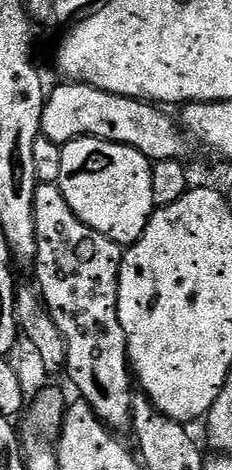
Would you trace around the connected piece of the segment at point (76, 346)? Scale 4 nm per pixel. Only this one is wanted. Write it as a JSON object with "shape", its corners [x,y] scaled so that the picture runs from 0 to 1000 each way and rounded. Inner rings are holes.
{"shape":[[[172,391],[155,400],[147,457],[164,543],[138,574],[164,581],[159,615],[284,726],[293,757],[280,802],[302,802],[306,817],[336,828],[332,845],[388,862],[397,877],[414,877],[422,891],[466,913],[496,919],[556,917],[578,894],[586,821],[569,811],[560,760],[543,747],[543,717],[509,662],[509,589],[526,568],[530,526],[466,511],[466,502],[414,494],[414,485],[379,485],[379,477],[362,477],[362,468],[345,468],[345,460],[293,443],[293,426],[276,426],[246,394]]]}

